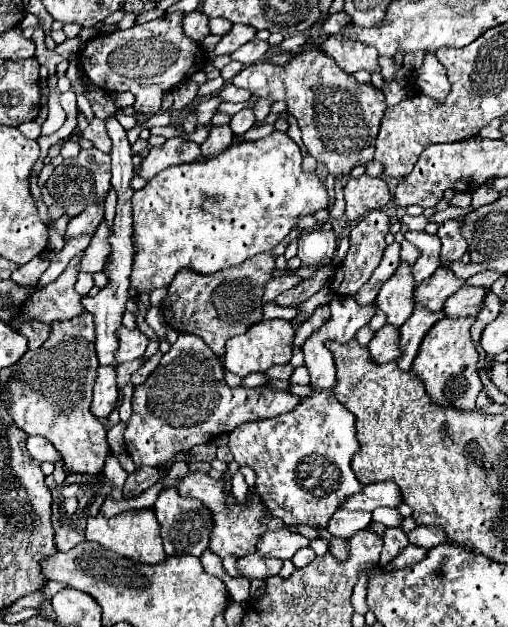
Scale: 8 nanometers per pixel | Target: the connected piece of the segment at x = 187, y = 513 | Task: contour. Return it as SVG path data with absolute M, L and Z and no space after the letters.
M173 487L163 489L153 507L155 507L157 521L161 523L161 537L163 537L165 553L167 555L191 553L195 557L201 557L211 541L211 531L213 531L211 511L207 511L207 507L203 507L203 503L199 503L197 499L181 499L177 495L177 489Z

